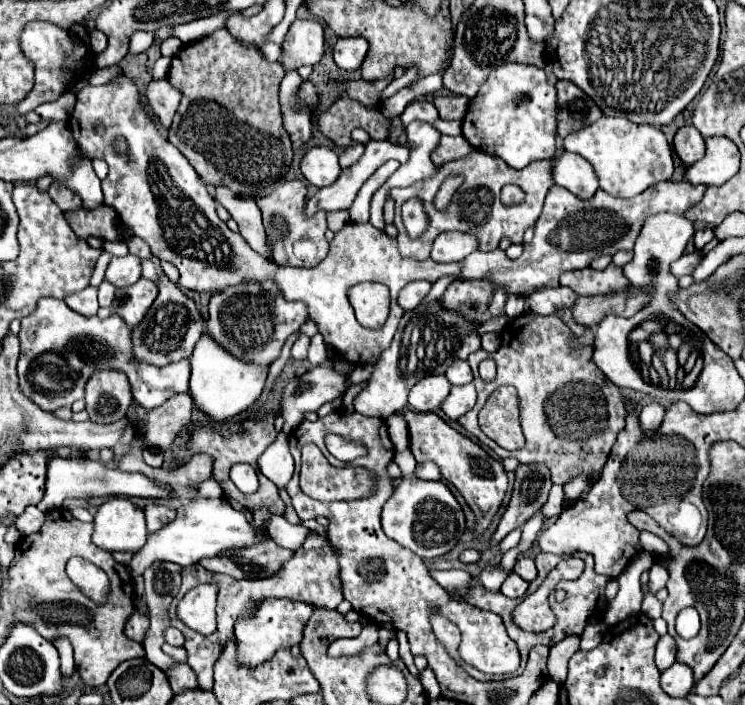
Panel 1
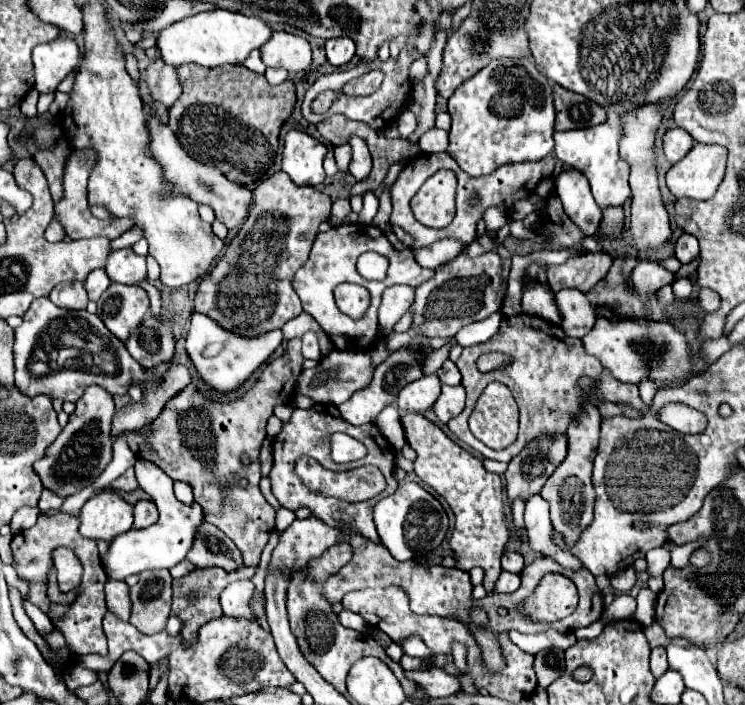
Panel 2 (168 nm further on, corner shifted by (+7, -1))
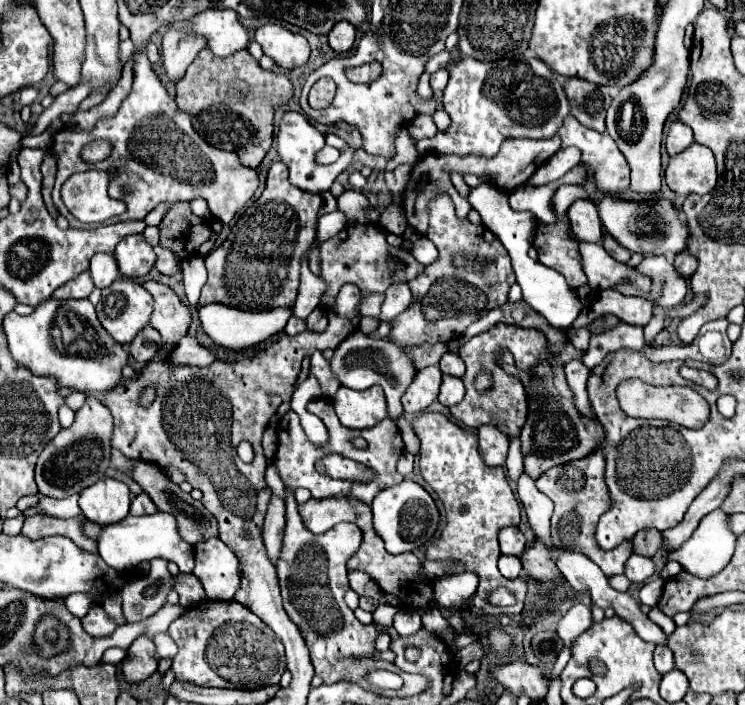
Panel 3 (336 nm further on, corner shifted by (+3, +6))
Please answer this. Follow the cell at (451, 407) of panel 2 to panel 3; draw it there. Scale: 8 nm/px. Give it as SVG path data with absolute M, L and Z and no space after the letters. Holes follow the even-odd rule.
M444 375L442 377L442 385L440 385L440 395L438 401L446 407L452 407L456 403L460 403L464 397L464 383L458 377L452 375Z

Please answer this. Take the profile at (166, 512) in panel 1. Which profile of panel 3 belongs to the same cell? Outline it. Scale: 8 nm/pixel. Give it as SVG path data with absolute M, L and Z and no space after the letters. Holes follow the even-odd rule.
M140 493L132 499L132 505L130 505L130 515L152 515L156 513L156 505L152 503L152 499L146 495L146 493Z

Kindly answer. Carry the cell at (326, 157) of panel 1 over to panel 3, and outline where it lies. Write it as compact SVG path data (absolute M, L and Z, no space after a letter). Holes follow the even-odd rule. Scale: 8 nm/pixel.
M286 111L282 115L282 121L278 125L278 153L290 169L292 185L298 185L300 189L304 189L308 193L324 193L330 189L334 179L346 169L346 167L334 167L334 165L326 165L326 167L318 165L314 161L314 157L322 147L324 147L324 135L318 133L318 129L314 125L310 125L302 113Z

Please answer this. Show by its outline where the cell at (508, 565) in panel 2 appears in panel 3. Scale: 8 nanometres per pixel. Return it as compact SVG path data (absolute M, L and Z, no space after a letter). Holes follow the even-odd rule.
M502 527L498 535L498 543L504 555L520 555L524 551L526 539L518 527Z

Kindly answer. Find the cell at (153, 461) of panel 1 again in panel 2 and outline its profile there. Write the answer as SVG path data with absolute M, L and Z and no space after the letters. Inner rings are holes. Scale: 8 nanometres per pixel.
M138 458L134 468L136 468L136 478L140 488L150 494L152 502L158 506L160 518L156 524L144 530L132 528L110 542L110 550L102 560L104 560L108 578L114 578L114 580L126 580L128 576L138 574L142 570L176 566L178 562L186 558L188 550L192 548L192 540L196 538L196 528L200 528L200 524L204 522L204 510L200 508L200 504L196 502L182 504L180 500L176 500L172 492L172 480L154 462Z

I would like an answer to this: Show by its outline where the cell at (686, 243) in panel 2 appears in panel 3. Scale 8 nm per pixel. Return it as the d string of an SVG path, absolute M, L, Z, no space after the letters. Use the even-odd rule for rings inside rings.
M688 251L678 253L676 259L674 259L674 267L676 267L676 271L678 271L680 277L688 279L688 277L692 277L692 273L696 271L696 259L694 259Z

